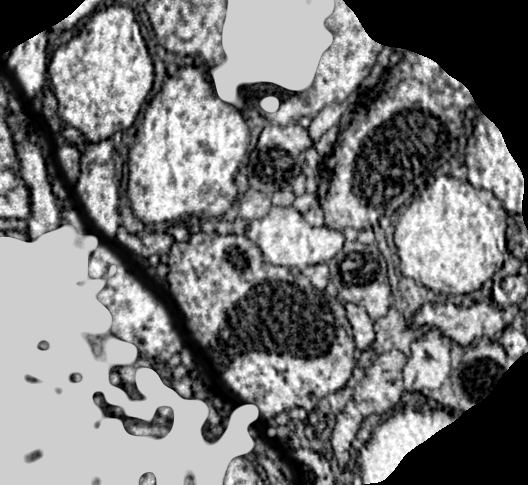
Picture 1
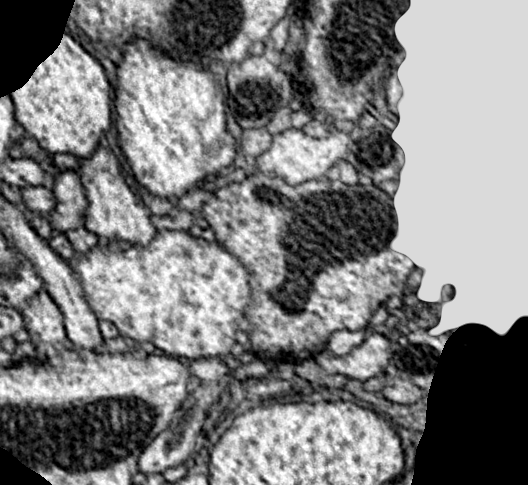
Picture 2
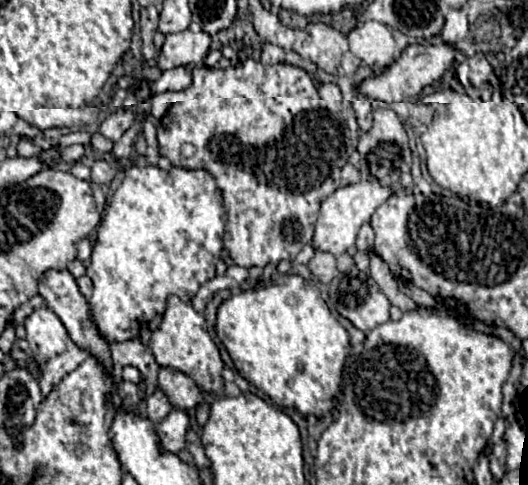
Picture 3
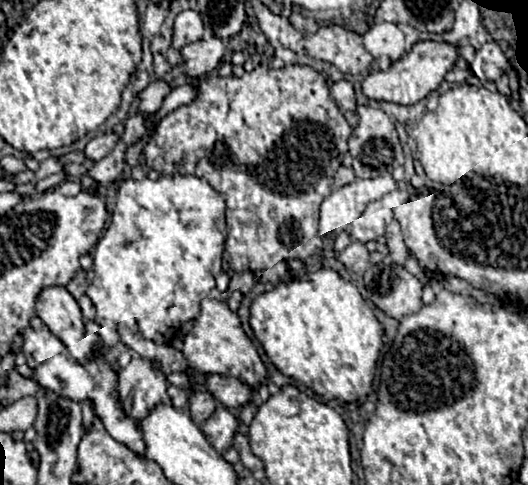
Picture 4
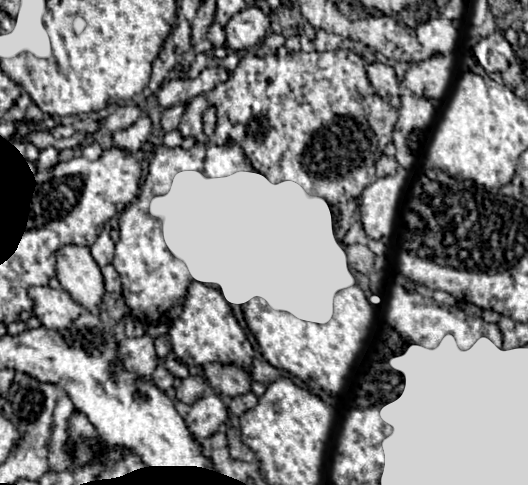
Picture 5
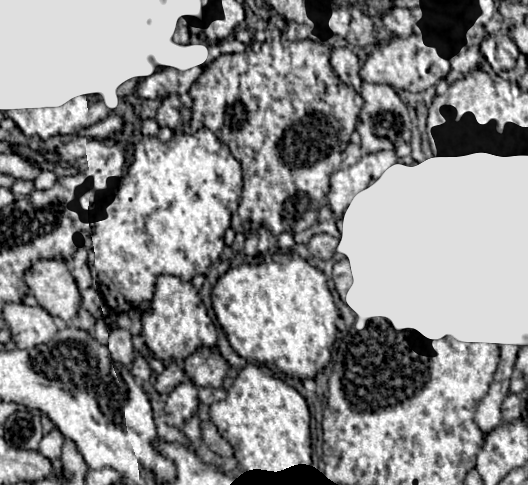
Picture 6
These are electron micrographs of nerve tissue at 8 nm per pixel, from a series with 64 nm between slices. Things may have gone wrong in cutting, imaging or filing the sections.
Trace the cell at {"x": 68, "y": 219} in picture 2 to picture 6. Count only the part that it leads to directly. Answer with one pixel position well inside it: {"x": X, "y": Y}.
{"x": 207, "y": 367}

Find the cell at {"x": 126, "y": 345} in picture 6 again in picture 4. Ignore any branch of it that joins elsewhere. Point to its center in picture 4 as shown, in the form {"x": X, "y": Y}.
{"x": 141, "y": 386}

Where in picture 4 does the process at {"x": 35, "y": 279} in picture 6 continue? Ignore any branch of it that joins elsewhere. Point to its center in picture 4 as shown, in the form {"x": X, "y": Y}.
{"x": 58, "y": 309}

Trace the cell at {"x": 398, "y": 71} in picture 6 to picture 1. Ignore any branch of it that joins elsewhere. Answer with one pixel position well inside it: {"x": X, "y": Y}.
{"x": 466, "y": 324}

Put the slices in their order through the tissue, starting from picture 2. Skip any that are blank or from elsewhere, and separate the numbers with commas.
2, 1, 3, 4, 5, 6

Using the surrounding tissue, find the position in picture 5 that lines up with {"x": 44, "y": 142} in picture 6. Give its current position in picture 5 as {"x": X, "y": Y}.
{"x": 61, "y": 120}

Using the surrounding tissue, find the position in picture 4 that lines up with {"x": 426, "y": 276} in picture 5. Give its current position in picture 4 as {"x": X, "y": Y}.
{"x": 468, "y": 279}

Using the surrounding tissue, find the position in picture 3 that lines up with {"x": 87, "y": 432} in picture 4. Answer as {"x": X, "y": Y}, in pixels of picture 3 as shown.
{"x": 43, "y": 420}

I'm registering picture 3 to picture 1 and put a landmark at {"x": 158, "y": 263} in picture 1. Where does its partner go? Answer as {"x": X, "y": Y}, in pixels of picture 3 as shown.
{"x": 221, "y": 262}

